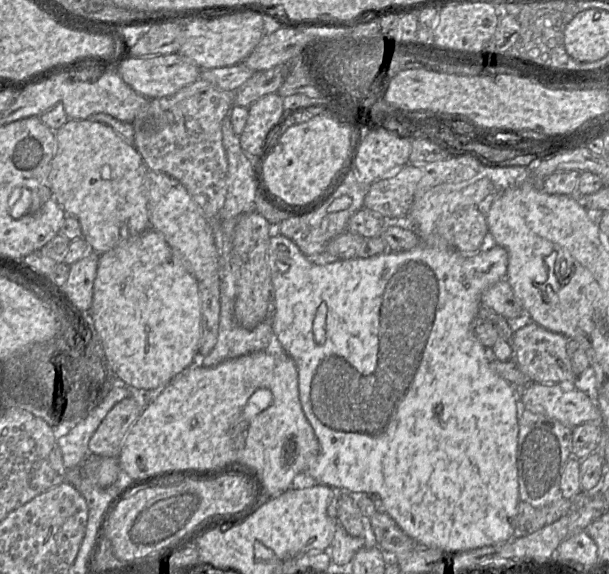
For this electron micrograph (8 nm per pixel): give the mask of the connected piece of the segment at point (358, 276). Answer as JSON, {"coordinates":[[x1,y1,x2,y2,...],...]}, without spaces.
{"coordinates":[[473,177,459,183,443,183,418,194,407,213,407,222,421,242,412,250,384,253,369,258,352,258,316,264,306,257,289,238,274,234,269,241,267,262,272,283,273,312,271,324,284,353,295,363,299,400,305,417,319,443,319,454,310,476,317,484,344,490,351,495,379,495,382,510,416,542,444,553,457,553,500,542,516,536,516,517,519,503,517,470,518,388,502,379,492,368,492,350,484,347,473,332,481,294,491,285,506,279,507,251,496,245,477,254,461,254,452,245,452,227,458,217,458,209,485,205,495,192,495,185,488,178]]}

